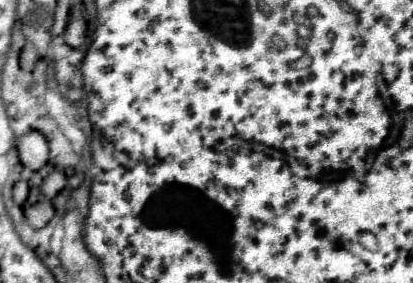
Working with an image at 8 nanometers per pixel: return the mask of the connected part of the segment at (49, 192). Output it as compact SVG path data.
M55 168L53 174L49 174L49 176L43 180L43 184L41 184L41 190L43 190L45 200L53 200L53 198L65 188L65 184L67 184L65 172L61 172L61 170Z

